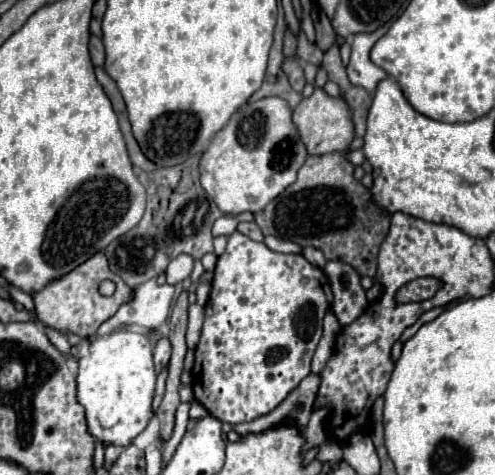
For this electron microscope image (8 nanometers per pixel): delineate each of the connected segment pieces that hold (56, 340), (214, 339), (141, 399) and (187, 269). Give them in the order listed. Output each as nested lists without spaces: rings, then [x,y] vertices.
[[[46,329],[46,333],[48,333],[48,339],[50,339],[50,343],[60,351],[60,353],[70,353],[70,349],[72,349],[72,345],[68,343],[68,339],[64,337],[64,335],[60,335],[58,331],[54,331],[54,329]]]
[[[242,233],[228,237],[226,251],[218,257],[210,299],[204,307],[204,325],[196,347],[192,369],[194,399],[216,419],[230,425],[254,421],[274,411],[288,393],[310,375],[310,361],[322,337],[322,319],[330,309],[332,289],[322,269],[306,261],[304,255],[284,255],[270,251]]]
[[[116,329],[112,335],[96,337],[88,355],[78,359],[78,401],[86,409],[88,431],[114,445],[130,445],[142,433],[152,417],[154,397],[154,363],[148,335],[130,329]]]
[[[178,255],[176,259],[172,259],[170,265],[166,267],[166,283],[176,285],[184,281],[192,273],[192,265],[194,265],[194,259],[190,255]]]

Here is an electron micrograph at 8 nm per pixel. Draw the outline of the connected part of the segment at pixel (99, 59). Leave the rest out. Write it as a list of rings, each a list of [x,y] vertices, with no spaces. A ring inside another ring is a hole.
[[[92,35],[92,39],[90,39],[90,57],[92,57],[92,63],[94,63],[96,67],[102,67],[102,65],[104,65],[104,57],[106,57],[104,45],[102,45],[102,41],[100,41],[98,37],[94,37],[94,35]]]

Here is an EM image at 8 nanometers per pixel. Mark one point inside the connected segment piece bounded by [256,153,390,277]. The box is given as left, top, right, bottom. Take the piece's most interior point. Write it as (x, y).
(326, 208)

